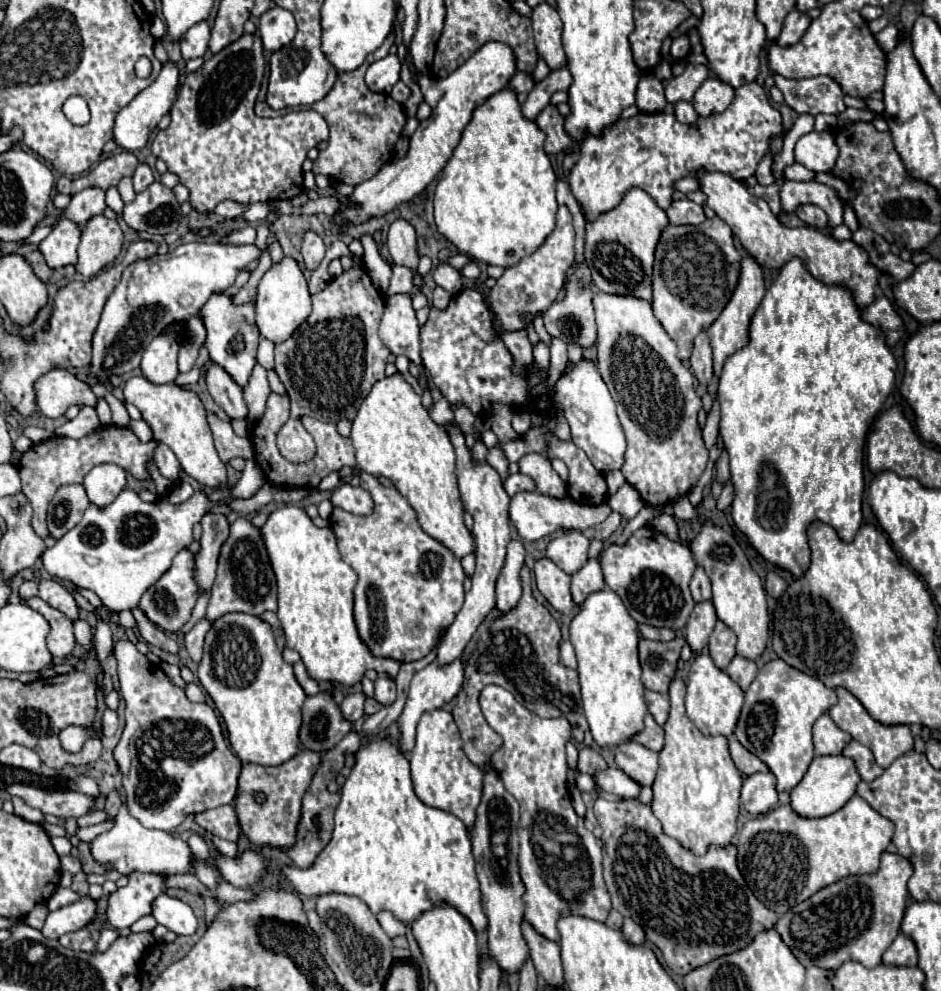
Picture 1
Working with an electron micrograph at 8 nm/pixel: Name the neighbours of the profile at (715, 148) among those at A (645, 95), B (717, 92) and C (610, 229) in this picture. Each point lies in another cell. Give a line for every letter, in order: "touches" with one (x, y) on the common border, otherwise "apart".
A: touches (651, 113)
B: touches (720, 112)
C: touches (623, 197)

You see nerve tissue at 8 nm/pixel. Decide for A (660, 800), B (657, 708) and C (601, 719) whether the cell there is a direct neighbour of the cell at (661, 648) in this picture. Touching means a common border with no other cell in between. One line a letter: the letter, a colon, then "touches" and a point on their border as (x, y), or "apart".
A: touches (669, 685)
B: touches (656, 691)
C: touches (640, 665)

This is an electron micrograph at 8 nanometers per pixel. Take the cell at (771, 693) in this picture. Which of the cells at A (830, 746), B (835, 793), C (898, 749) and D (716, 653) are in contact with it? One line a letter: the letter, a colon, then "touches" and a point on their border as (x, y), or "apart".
A: touches (812, 732)
B: touches (802, 776)
C: touches (835, 703)
D: apart

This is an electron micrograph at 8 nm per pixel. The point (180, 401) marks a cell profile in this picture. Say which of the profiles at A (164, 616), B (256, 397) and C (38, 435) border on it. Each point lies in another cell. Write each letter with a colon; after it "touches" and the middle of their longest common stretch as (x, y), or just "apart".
A: apart
B: apart
C: apart

